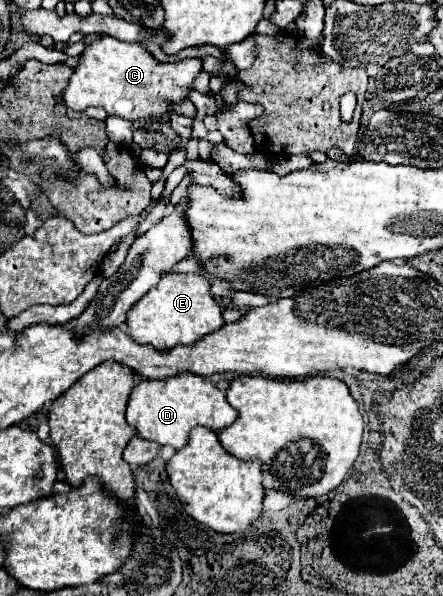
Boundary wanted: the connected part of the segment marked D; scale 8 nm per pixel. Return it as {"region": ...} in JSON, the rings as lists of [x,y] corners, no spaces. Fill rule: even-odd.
{"region":[[[193,372],[175,374],[165,380],[141,380],[135,384],[129,404],[127,422],[137,428],[141,438],[153,440],[159,446],[173,446],[181,450],[189,442],[189,434],[195,426],[207,426],[211,430],[223,430],[237,418],[237,410],[229,406],[225,392],[221,392],[209,378]]]}

